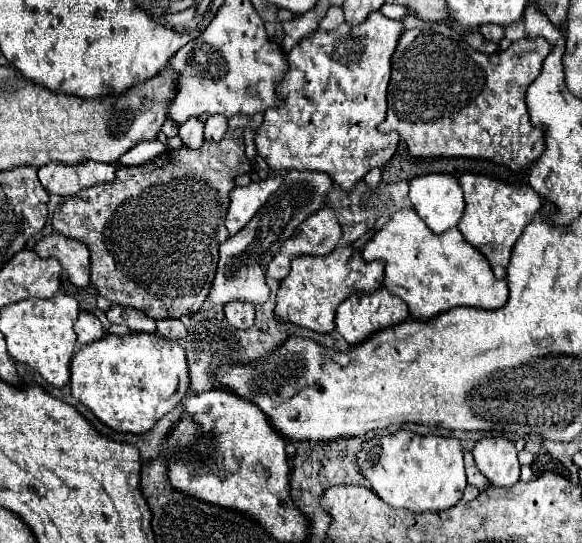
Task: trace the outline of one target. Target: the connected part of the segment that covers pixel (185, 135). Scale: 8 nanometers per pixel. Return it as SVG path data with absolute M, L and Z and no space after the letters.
M191 119L179 127L179 137L189 149L199 149L203 145L203 123L199 119Z

